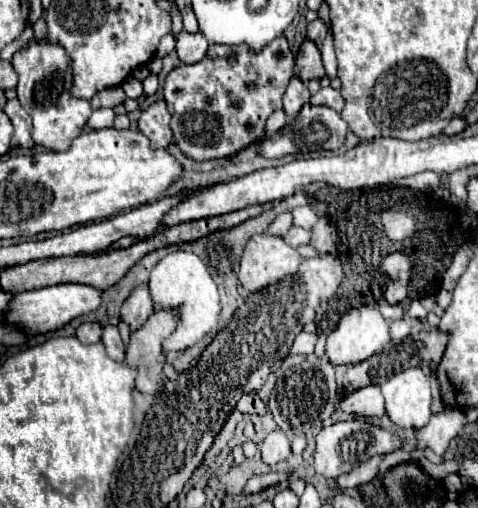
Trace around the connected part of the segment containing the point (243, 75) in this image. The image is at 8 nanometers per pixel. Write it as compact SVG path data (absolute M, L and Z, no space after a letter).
M285 36L273 40L261 54L251 54L243 44L211 44L201 62L177 66L165 80L165 102L173 116L173 142L187 158L205 162L233 156L261 140L271 112L283 108L281 100L293 68L295 56Z

